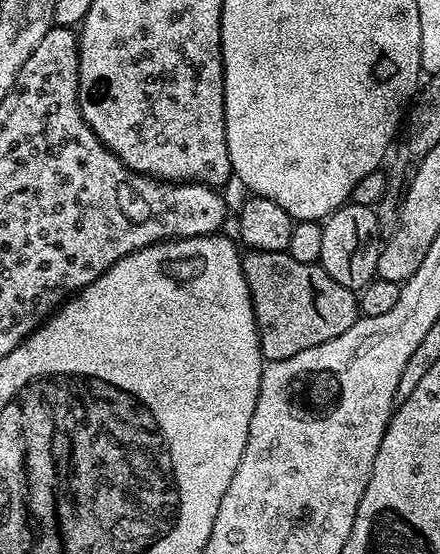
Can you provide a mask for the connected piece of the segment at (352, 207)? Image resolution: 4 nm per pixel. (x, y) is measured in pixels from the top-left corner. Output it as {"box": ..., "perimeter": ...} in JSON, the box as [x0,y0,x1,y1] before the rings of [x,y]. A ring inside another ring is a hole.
{"box":[319,202,383,292],"perimeter":[[[348,202],[333,212],[323,223],[323,253],[319,266],[339,285],[360,292],[372,283],[377,274],[377,262],[383,246],[381,230],[377,228],[377,213],[374,208]]]}

